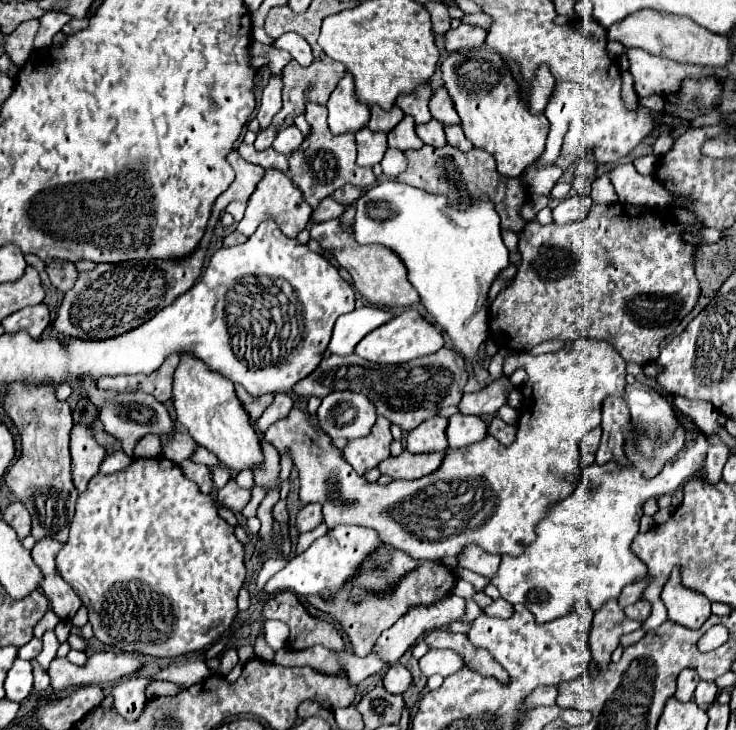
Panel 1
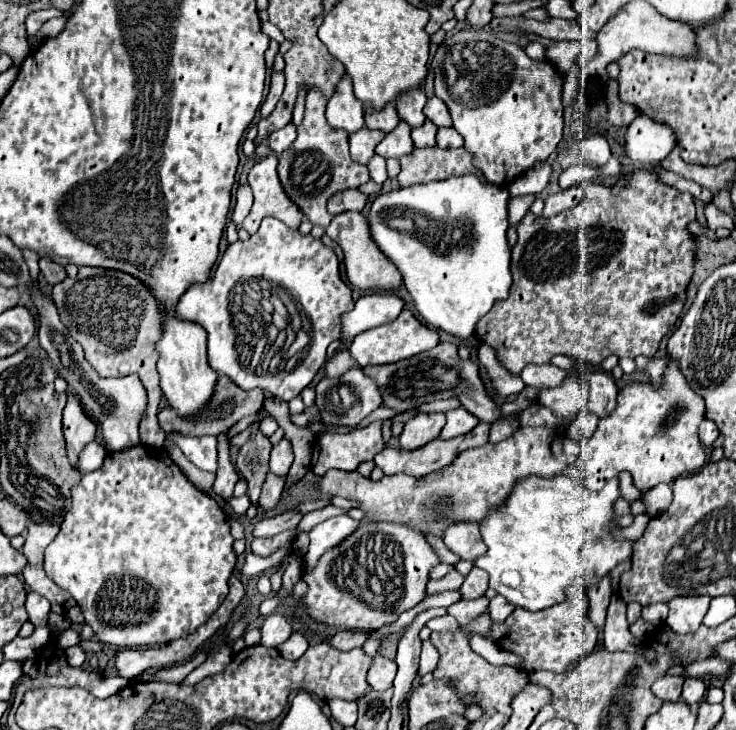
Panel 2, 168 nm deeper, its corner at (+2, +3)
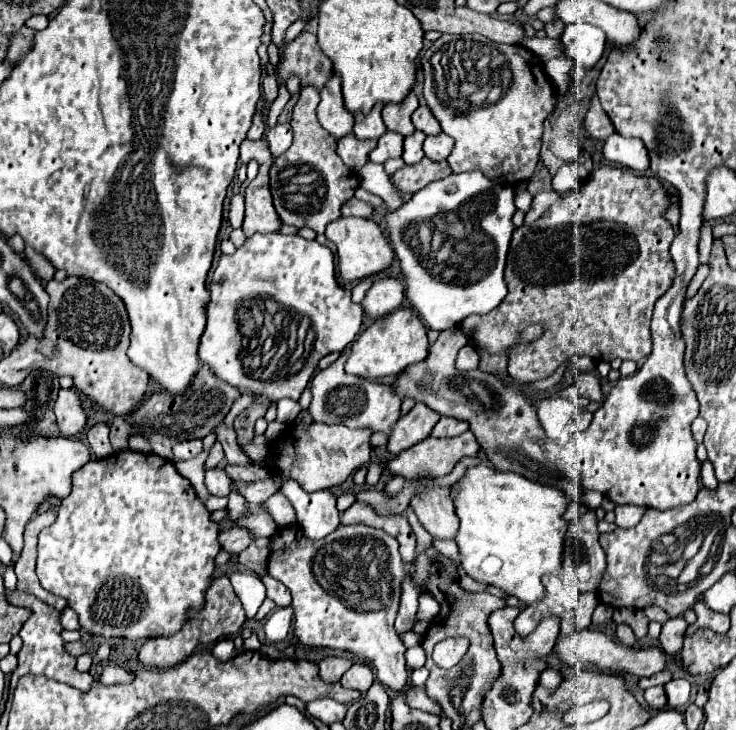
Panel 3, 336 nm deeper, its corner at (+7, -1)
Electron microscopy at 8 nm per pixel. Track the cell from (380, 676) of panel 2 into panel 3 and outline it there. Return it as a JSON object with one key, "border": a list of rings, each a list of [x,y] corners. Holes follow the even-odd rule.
{"border":[[[354,662],[352,668],[340,678],[340,682],[344,682],[344,688],[354,688],[354,690],[360,690],[360,692],[368,692],[370,686],[374,684],[374,672],[368,664]]]}

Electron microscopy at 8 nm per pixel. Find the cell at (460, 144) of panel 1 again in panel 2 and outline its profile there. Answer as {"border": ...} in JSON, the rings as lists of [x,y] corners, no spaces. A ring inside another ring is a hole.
{"border":[[[439,128],[437,146],[439,148],[461,148],[463,140],[455,128]]]}

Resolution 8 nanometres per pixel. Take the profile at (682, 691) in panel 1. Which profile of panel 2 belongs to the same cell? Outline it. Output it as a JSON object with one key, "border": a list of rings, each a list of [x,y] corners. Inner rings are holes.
{"border":[[[661,676],[653,682],[653,694],[665,702],[677,702],[681,698],[683,676]]]}

